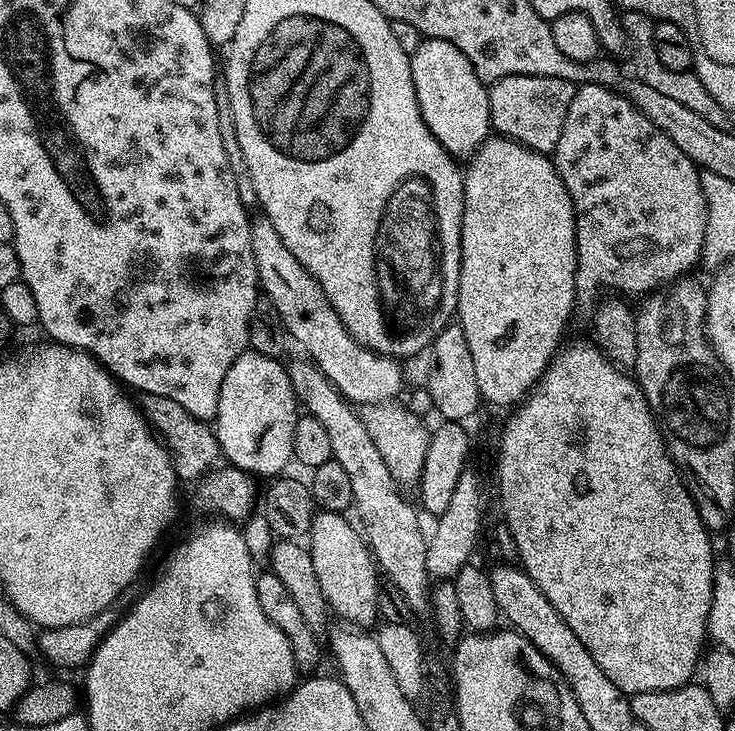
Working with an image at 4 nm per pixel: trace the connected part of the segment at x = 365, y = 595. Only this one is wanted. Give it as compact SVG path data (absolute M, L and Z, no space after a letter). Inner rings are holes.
M317 511L310 533L312 544L309 543L307 549L310 558L314 558L314 570L331 615L340 616L336 618L345 624L368 630L373 627L372 623L375 625L380 620L378 590L382 580L361 529L348 518L339 512Z

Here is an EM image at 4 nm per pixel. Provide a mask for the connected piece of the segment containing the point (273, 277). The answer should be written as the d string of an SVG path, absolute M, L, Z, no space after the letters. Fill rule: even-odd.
M263 214L251 221L250 246L254 250L254 264L260 279L263 295L274 302L274 310L282 314L282 322L286 322L286 330L293 341L304 347L303 355L326 374L326 378L345 400L353 405L386 403L395 401L404 384L404 372L400 369L401 361L390 356L379 356L362 346L342 326L342 318L334 310L334 306L326 298L322 286L286 250L286 242L278 238L278 230L274 230L274 222Z

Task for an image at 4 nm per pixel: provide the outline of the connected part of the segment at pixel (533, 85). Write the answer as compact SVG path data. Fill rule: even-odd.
M518 74L497 80L488 88L492 128L535 152L555 153L558 138L562 138L562 122L566 122L566 110L570 110L576 89L577 85L557 76Z

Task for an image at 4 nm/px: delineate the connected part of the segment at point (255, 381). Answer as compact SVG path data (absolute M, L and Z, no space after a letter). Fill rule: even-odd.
M246 351L234 366L230 366L230 370L226 370L226 378L222 378L222 390L218 394L214 431L223 459L231 467L241 468L256 478L279 477L287 469L284 467L293 463L298 401L287 367L280 363L279 359Z

